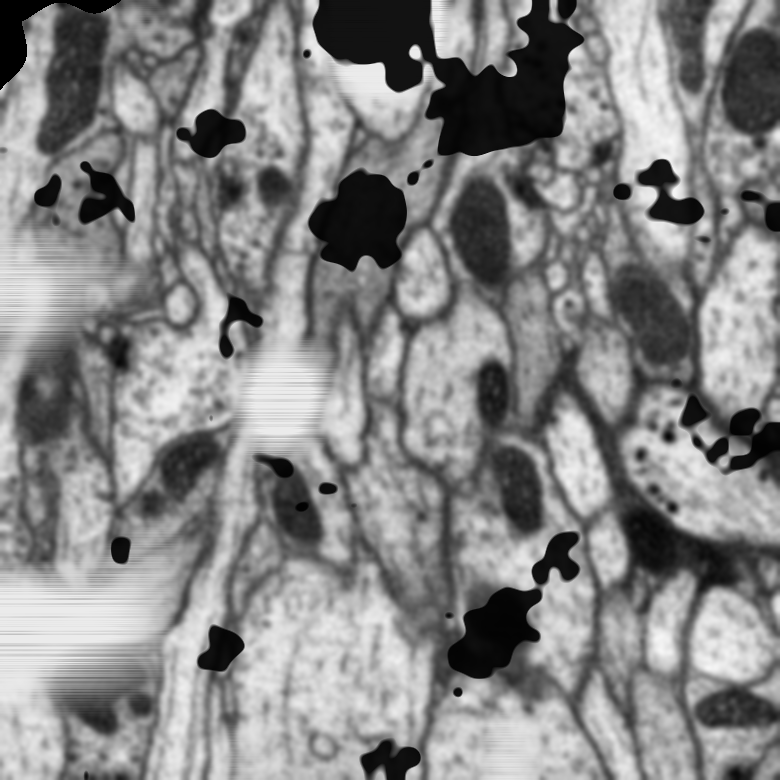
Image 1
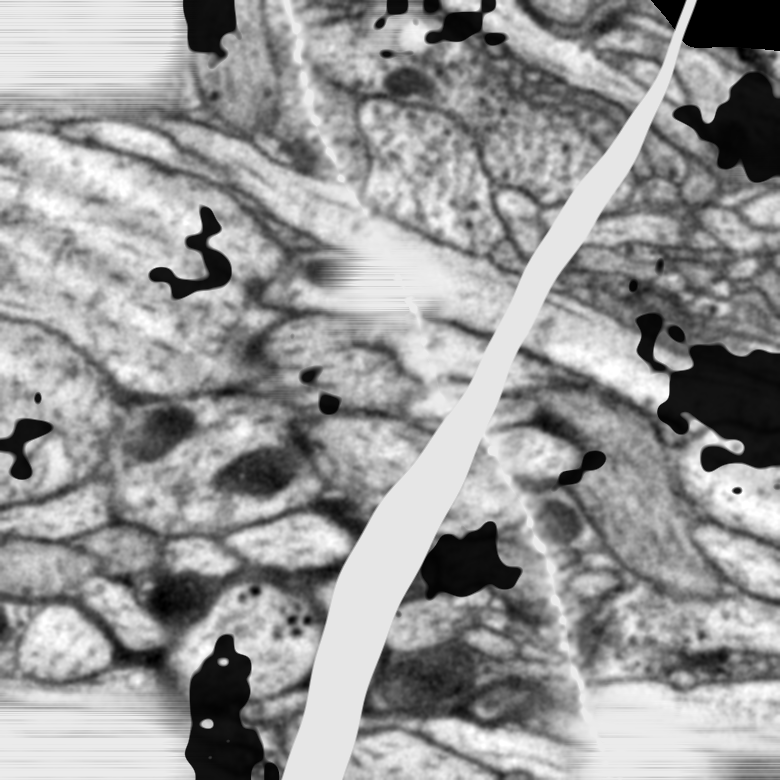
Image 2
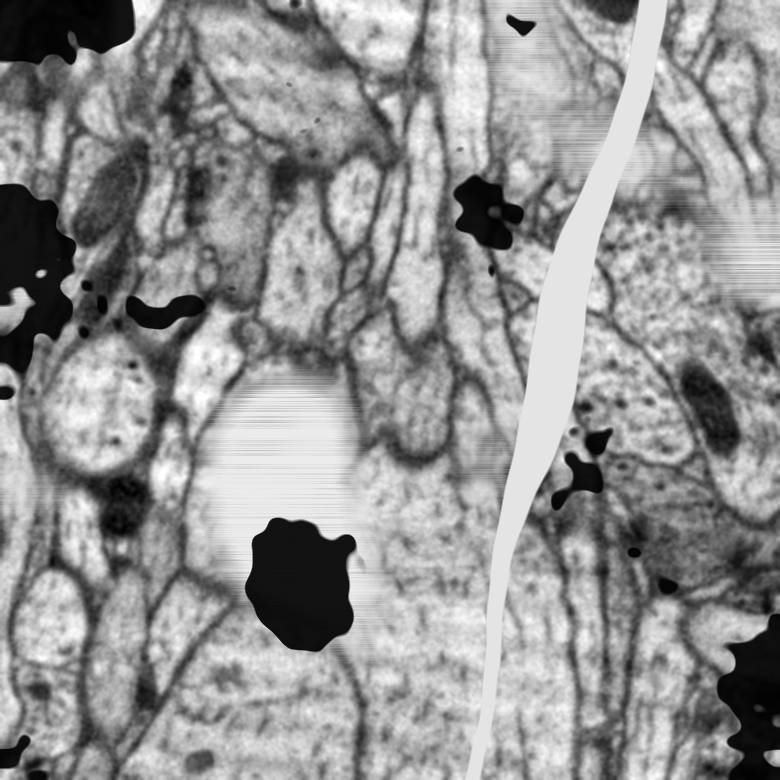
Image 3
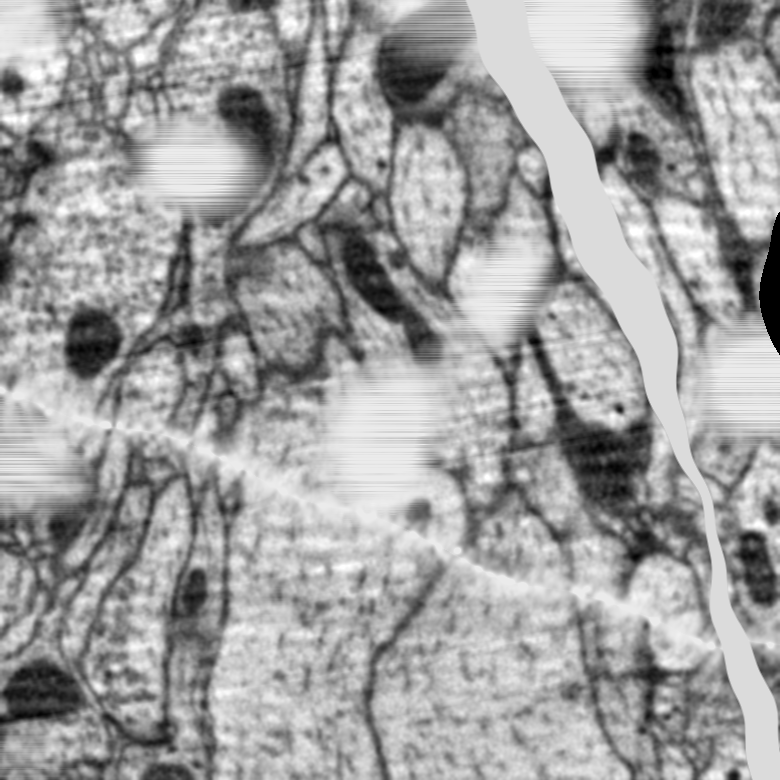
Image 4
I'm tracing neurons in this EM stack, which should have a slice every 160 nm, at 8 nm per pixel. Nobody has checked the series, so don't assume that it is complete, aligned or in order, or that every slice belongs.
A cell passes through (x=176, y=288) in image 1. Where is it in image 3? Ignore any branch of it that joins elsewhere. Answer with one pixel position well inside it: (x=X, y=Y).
(x=529, y=262)

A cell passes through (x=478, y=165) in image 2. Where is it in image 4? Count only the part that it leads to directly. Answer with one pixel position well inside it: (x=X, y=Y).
(x=151, y=387)

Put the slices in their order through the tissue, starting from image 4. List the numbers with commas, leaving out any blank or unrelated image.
4, 3, 2, 1

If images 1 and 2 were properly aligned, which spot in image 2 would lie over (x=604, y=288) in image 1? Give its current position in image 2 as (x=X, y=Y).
(x=457, y=640)

